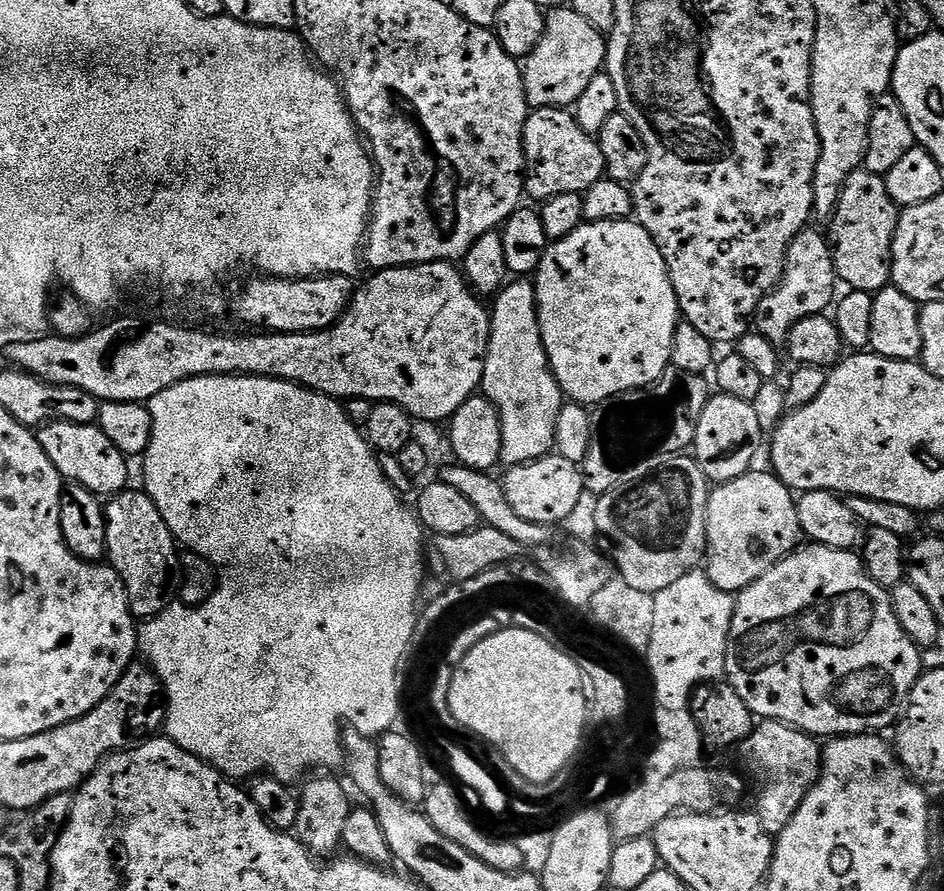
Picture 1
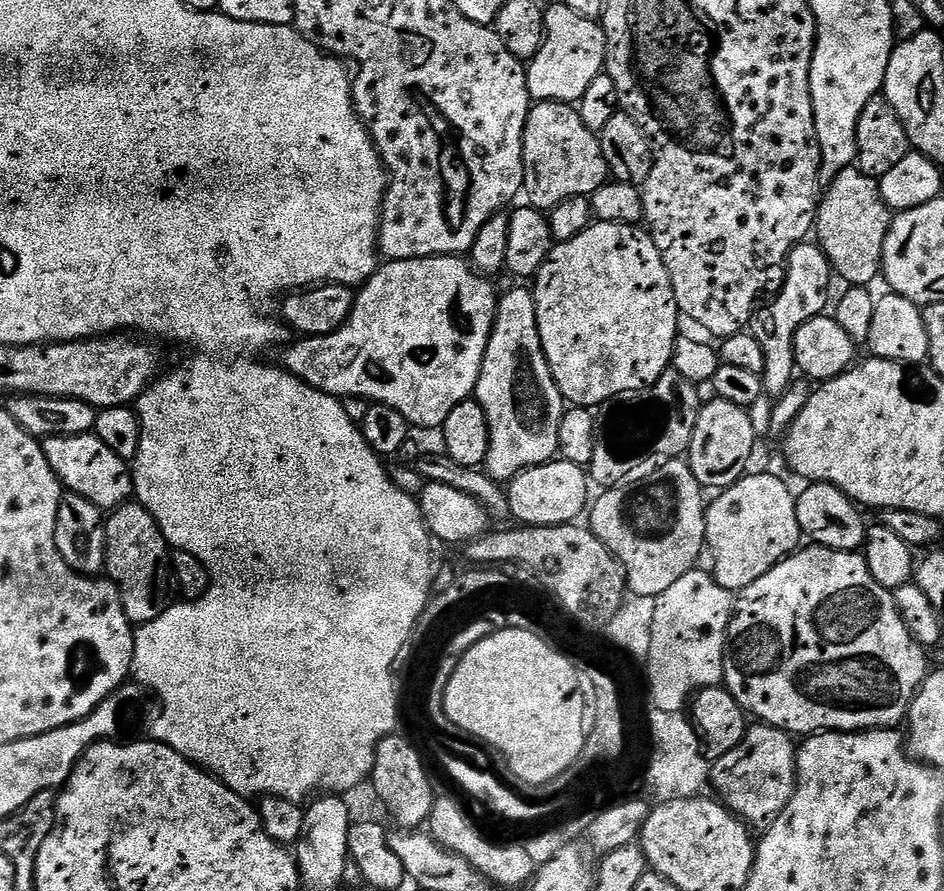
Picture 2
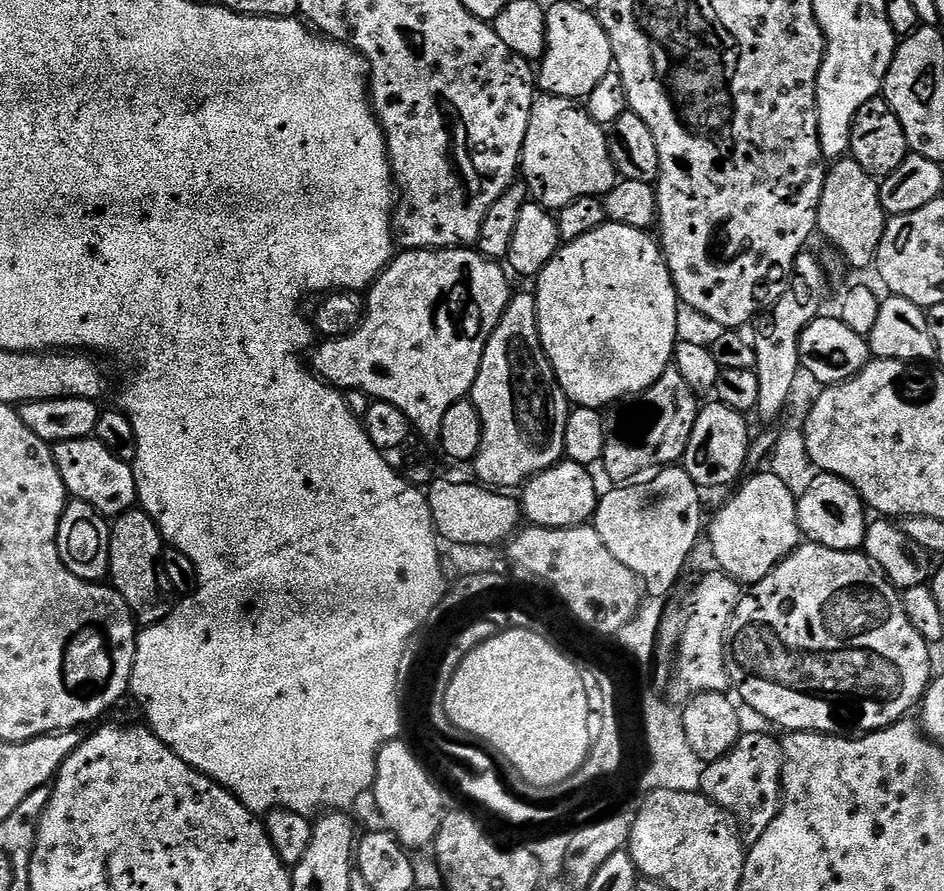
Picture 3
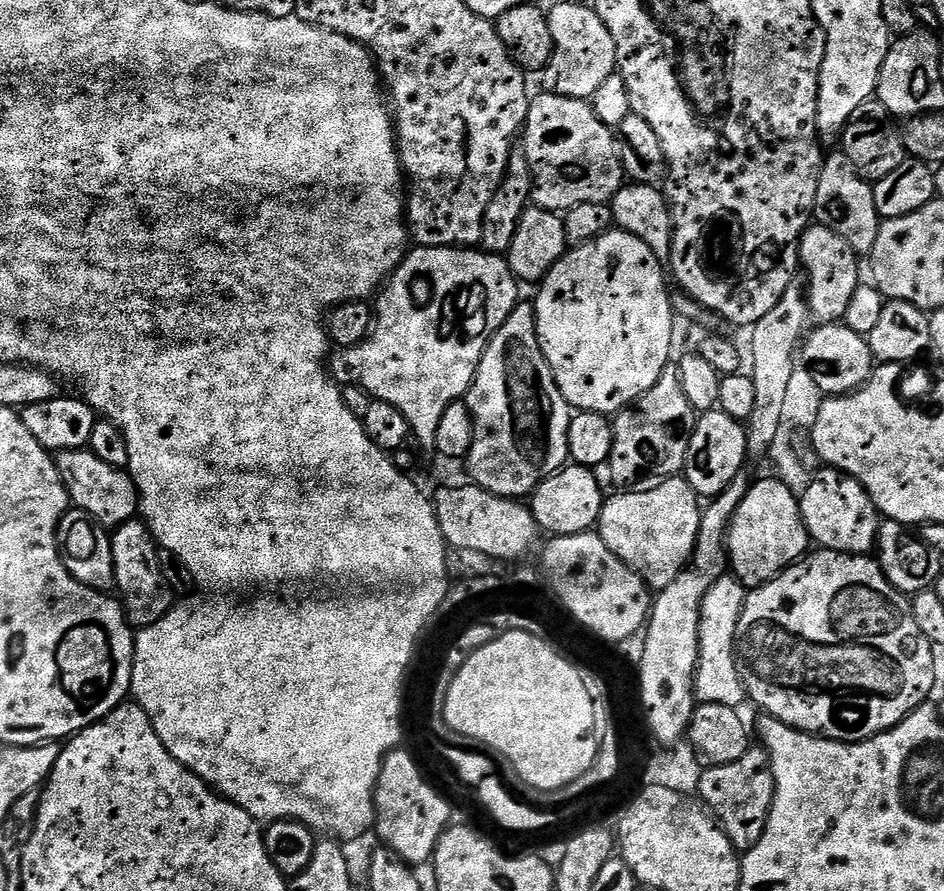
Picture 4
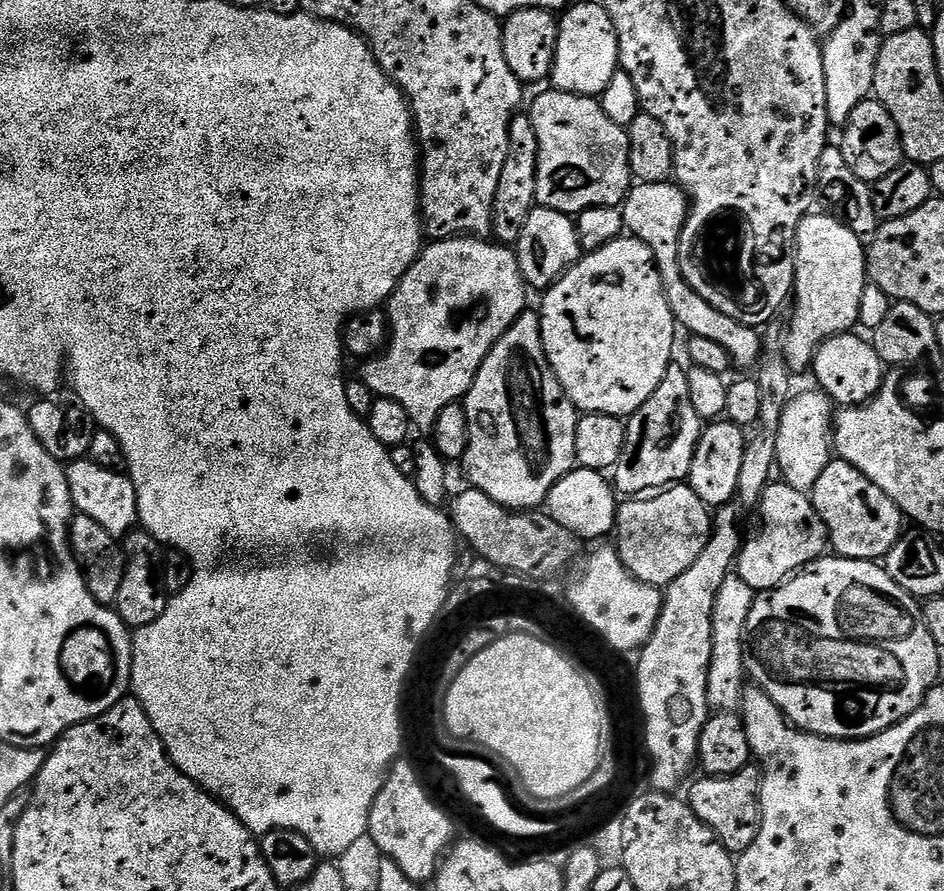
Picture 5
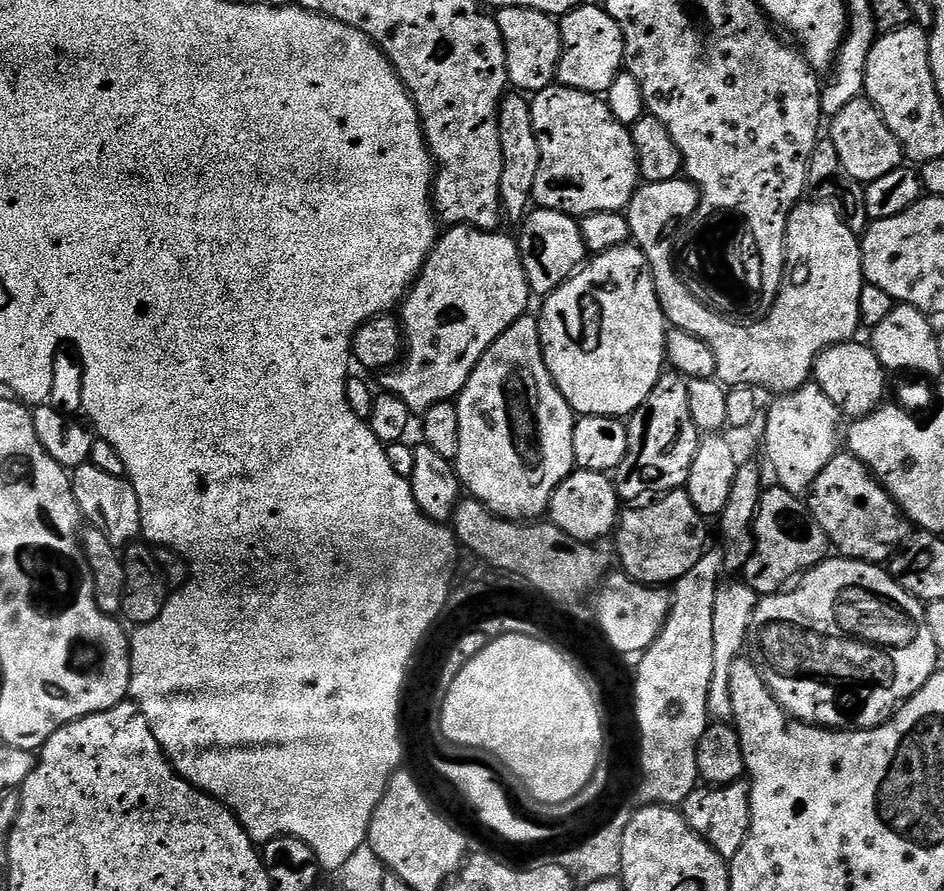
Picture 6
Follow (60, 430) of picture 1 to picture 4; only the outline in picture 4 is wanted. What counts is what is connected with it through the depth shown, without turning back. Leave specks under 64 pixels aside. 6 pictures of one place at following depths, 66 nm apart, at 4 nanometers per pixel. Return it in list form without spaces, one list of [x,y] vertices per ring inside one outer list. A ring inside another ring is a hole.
[[[88,448],[59,453],[55,462],[62,482],[68,488],[69,501],[86,514],[90,514],[105,528],[115,530],[140,512],[140,495],[135,482],[125,469],[102,462],[102,458],[98,458],[98,454]]]

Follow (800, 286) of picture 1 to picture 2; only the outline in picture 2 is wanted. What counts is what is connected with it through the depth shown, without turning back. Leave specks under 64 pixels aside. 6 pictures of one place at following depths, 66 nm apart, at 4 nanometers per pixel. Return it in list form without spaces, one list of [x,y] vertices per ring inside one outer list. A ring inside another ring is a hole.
[[[816,242],[797,244],[788,255],[788,267],[784,277],[784,286],[771,301],[772,332],[760,336],[760,345],[766,354],[764,367],[764,391],[769,397],[780,396],[792,384],[792,375],[797,375],[794,338],[796,332],[810,318],[821,315],[828,304],[828,287],[834,281],[834,269],[828,260],[828,254]]]

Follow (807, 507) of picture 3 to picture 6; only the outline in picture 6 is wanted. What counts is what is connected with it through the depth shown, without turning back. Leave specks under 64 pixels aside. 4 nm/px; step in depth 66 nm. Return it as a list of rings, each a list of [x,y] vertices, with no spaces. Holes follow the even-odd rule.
[[[837,454],[824,470],[818,474],[810,489],[810,511],[818,526],[829,538],[831,547],[836,548],[841,557],[869,562],[888,562],[897,555],[898,549],[905,543],[904,524],[906,517],[892,495],[884,489],[879,480],[868,471],[867,466],[851,454]]]

